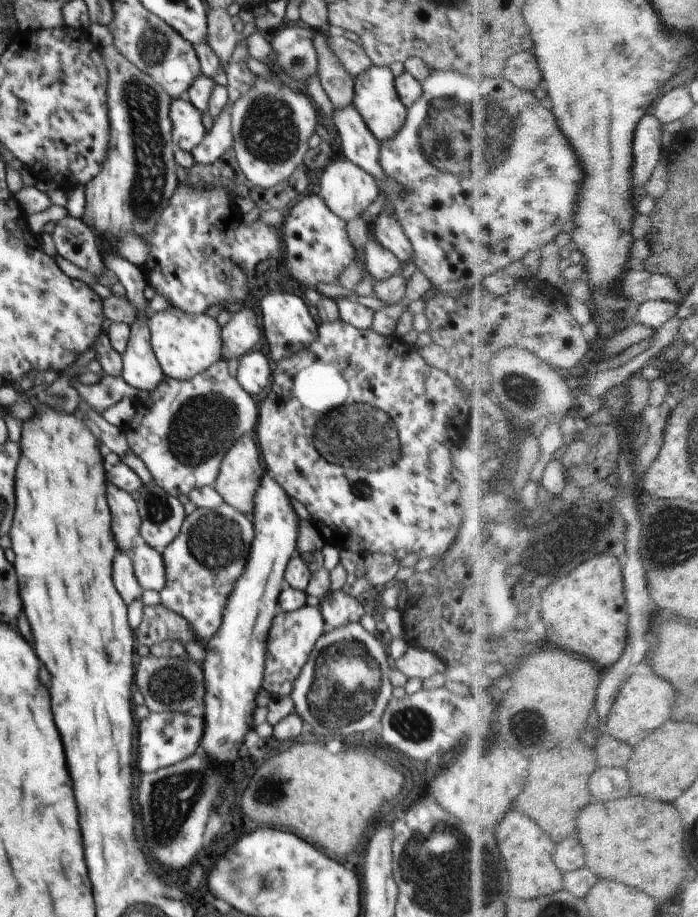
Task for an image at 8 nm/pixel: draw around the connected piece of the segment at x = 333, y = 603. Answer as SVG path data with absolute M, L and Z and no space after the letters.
M331 591L321 599L319 608L324 616L326 630L334 630L352 622L360 622L364 616L364 608L356 596L347 592Z

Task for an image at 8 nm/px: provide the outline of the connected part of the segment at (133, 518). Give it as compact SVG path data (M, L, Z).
M106 480L106 498L110 506L116 544L121 552L130 554L134 548L133 538L140 535L140 524L142 524L137 501L132 499L129 492L114 486L110 480Z

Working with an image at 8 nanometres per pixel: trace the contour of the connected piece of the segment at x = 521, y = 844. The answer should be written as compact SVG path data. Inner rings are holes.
M518 810L510 811L497 830L497 838L500 839L500 850L504 854L512 876L510 887L512 896L536 899L566 890L565 873L559 869L554 858L558 843L534 817L525 812L518 812Z

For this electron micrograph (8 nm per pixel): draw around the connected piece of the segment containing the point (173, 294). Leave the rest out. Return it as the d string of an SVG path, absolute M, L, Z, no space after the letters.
M179 184L160 212L158 226L145 236L148 244L148 260L142 267L148 285L156 294L164 296L172 307L188 314L204 314L210 306L228 300L240 300L247 304L250 290L256 284L256 265L263 260L277 258L282 252L281 230L264 224L260 219L252 224L242 221L238 205L223 188L194 188Z

